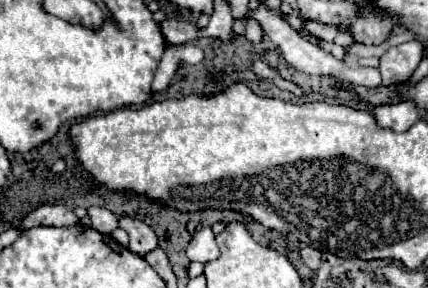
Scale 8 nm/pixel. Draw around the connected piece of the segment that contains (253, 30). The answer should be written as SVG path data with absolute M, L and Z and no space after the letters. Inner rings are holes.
M242 17L244 21L246 21L246 39L248 41L254 41L254 43L258 43L258 41L262 41L262 29L260 29L260 25L256 23L256 21L252 21L252 17Z

